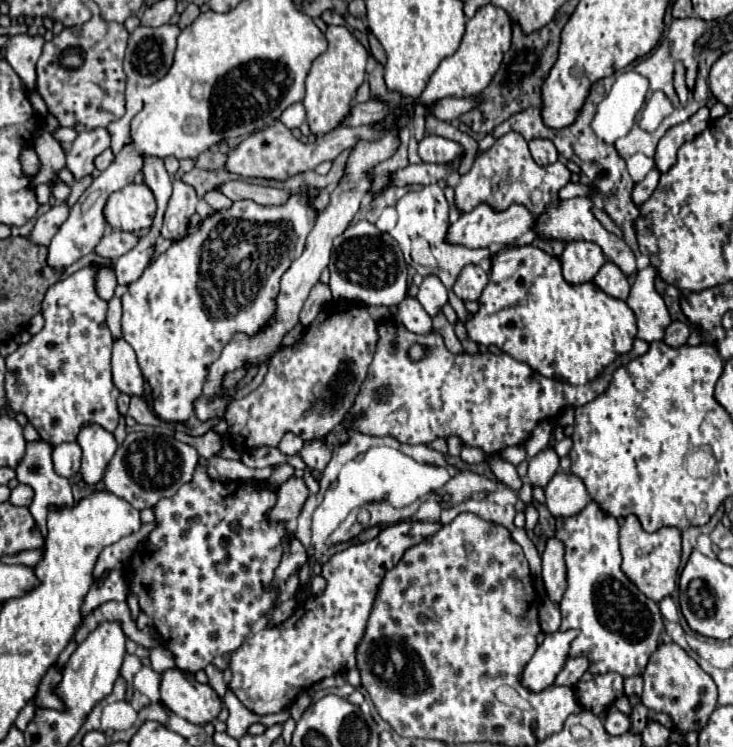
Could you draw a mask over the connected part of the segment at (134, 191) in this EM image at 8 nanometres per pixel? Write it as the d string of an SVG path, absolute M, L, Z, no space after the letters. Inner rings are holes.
M127 184L107 198L103 214L113 230L139 232L149 228L155 216L153 192L145 184Z

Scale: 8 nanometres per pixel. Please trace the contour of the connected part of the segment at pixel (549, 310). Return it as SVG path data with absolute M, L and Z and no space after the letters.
M527 244L527 246L501 246L491 256L489 284L479 298L479 312L465 322L467 338L483 344L483 346L499 346L505 354L513 356L519 362L529 364L541 376L563 380L569 384L589 384L599 374L615 362L615 358L627 354L633 348L633 340L637 334L635 314L627 306L627 302L607 296L595 284L579 284L571 286L561 276L561 262L543 250Z

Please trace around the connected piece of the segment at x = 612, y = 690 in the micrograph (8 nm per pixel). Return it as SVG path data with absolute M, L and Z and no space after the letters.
M609 672L607 676L595 676L589 682L579 682L575 686L577 702L593 712L599 718L605 718L607 708L615 702L615 698L624 693L624 678L620 674Z

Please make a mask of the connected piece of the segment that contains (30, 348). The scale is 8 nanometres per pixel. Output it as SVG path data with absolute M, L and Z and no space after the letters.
M85 266L67 280L57 282L47 290L41 302L41 314L45 316L43 330L7 356L7 374L5 374L7 406L3 408L3 412L11 418L15 418L17 414L25 414L33 424L33 428L39 432L39 436L51 446L59 446L63 442L77 442L79 430L83 426L99 424L109 432L117 428L119 422L117 398L121 392L115 388L111 380L113 340L105 324L105 312L107 302L99 300L99 296L95 294L95 268Z

